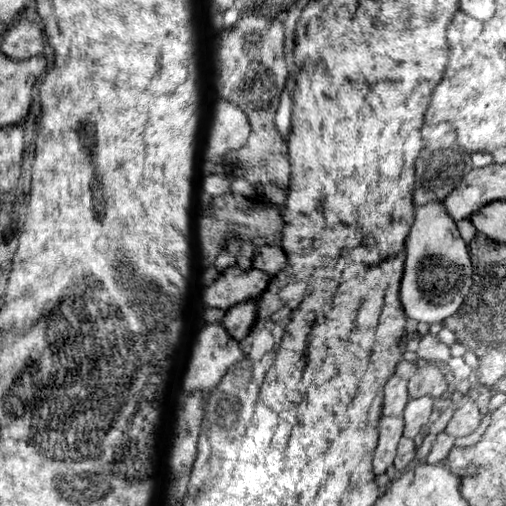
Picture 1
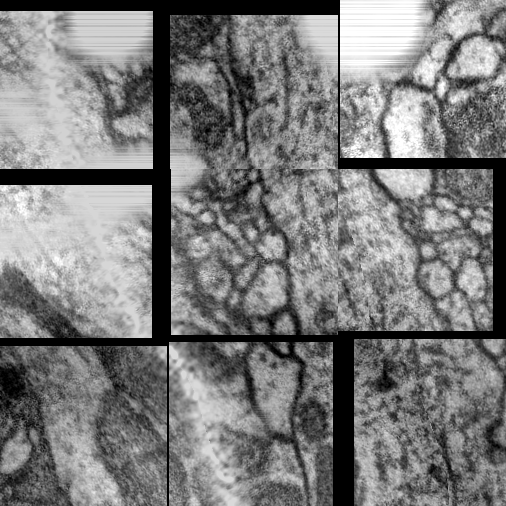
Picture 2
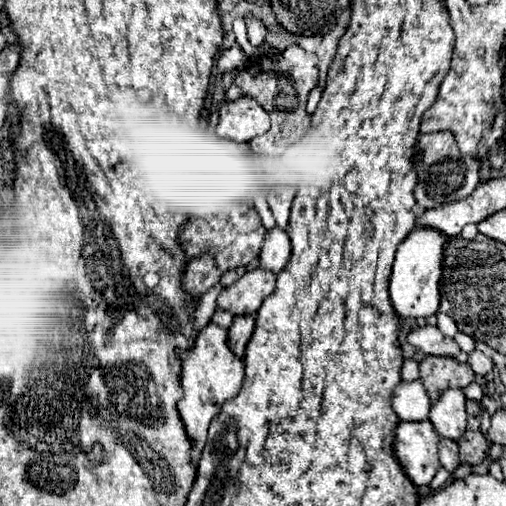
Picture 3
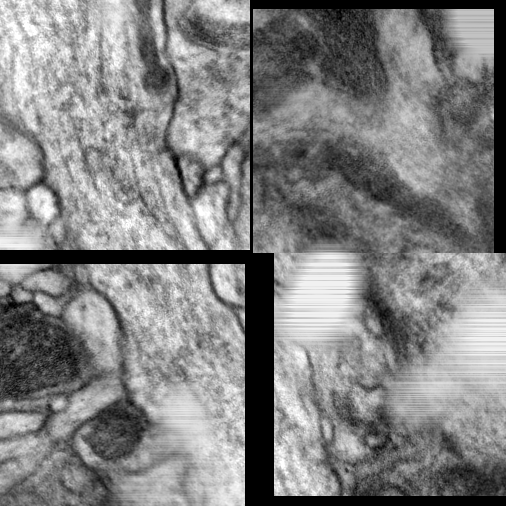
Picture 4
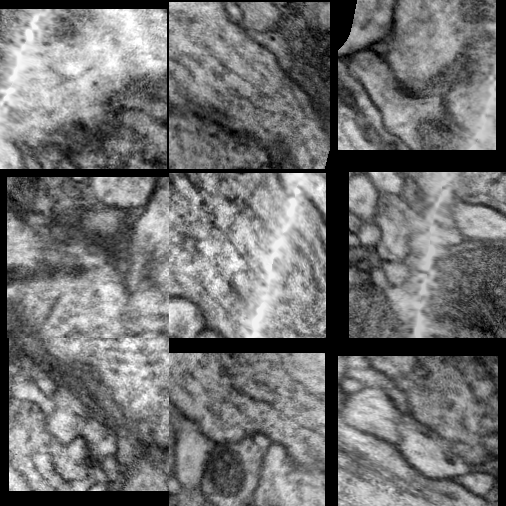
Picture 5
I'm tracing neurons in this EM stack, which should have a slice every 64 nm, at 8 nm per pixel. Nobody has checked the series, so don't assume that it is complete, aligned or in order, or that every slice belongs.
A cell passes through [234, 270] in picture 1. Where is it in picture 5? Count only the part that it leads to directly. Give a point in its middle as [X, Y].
[367, 410]

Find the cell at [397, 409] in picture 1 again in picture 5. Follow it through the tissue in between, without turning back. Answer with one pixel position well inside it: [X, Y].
[386, 177]

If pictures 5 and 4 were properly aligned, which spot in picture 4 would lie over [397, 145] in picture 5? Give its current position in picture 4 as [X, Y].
[167, 74]

